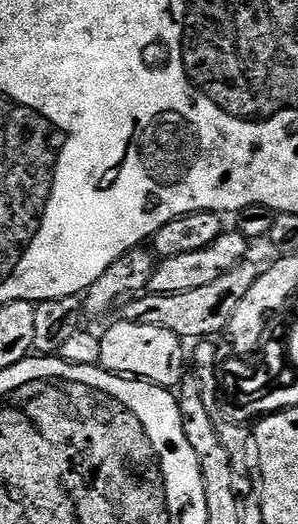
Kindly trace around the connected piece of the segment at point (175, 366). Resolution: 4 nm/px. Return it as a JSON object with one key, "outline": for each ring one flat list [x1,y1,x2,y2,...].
{"outline":[[115,320,106,331,101,331,100,337,100,365,109,374,120,374,123,378,137,378,143,382,150,382,154,386,174,388,183,381,182,375,182,346,183,339,178,338,168,328,160,328,152,324,136,324]]}

